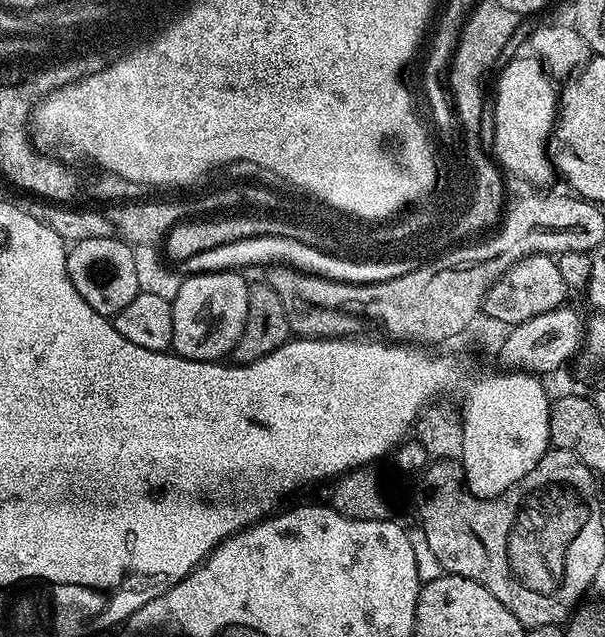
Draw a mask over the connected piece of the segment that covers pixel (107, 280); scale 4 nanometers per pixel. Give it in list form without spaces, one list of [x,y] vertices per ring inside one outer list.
[[[118,236],[74,243],[67,252],[67,271],[77,292],[85,296],[85,304],[99,314],[114,316],[141,293],[141,266],[136,251]]]

